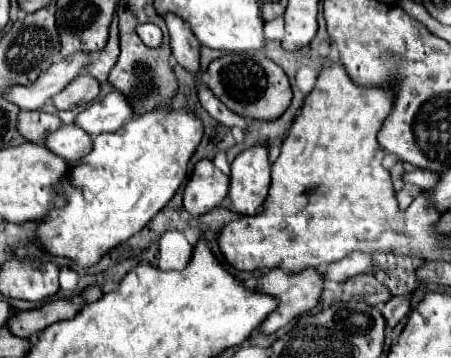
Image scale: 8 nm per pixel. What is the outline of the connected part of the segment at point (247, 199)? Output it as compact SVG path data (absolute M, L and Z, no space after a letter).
M254 145L238 153L236 159L232 161L232 183L230 183L230 193L228 193L228 197L232 199L232 211L240 215L256 215L268 195L268 187L270 187L268 149L262 145Z

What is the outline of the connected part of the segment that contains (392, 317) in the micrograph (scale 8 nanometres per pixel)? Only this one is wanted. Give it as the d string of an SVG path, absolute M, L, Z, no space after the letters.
M392 297L392 299L384 305L384 309L382 309L382 315L384 315L384 319L386 319L386 325L388 325L390 329L396 327L398 321L408 313L408 309L410 309L410 301L408 301L408 299L404 299L404 297Z

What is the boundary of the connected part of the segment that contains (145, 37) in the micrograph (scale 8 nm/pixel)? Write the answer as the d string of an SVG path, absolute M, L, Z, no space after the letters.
M144 23L136 27L138 37L142 39L143 43L150 48L157 48L161 45L163 33L161 29L154 23Z

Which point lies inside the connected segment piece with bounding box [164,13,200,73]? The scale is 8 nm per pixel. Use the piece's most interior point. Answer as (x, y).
(185, 47)

